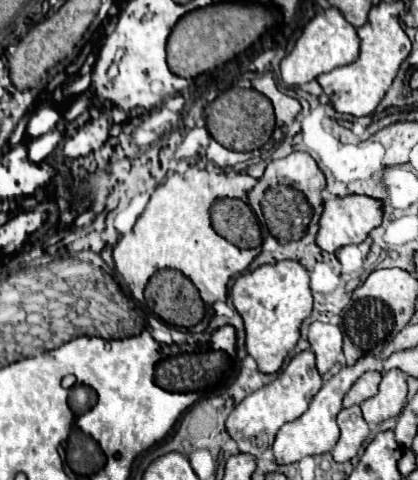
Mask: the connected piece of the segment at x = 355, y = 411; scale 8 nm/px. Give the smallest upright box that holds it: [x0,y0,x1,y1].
[332,406,370,462]

